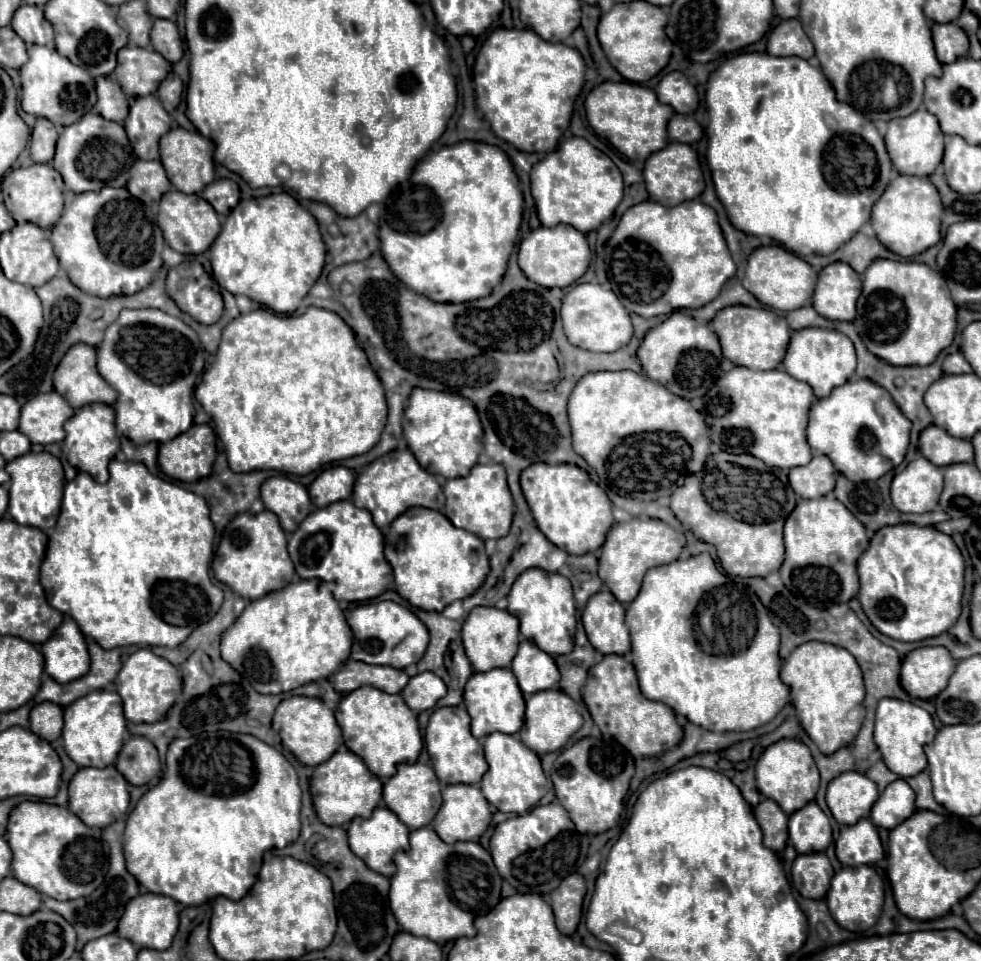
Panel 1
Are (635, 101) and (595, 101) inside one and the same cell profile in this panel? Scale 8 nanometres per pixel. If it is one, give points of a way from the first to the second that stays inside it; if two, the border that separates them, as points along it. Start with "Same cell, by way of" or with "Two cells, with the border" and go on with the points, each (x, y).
Same cell, by way of (632, 102)

